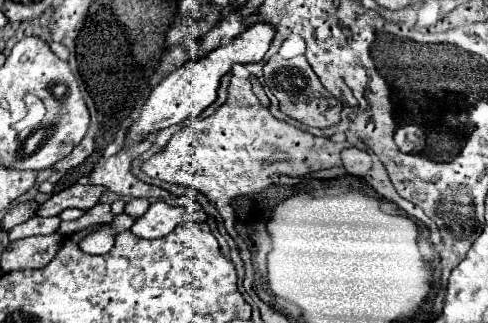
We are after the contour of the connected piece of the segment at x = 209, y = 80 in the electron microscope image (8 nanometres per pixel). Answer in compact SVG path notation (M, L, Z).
M257 22L253 26L249 26L245 32L241 32L239 36L235 36L229 44L219 46L219 50L211 50L211 54L203 56L203 58L195 58L185 62L181 68L173 70L169 76L165 76L147 96L139 116L133 120L133 124L127 130L127 142L137 142L141 140L141 136L151 134L151 132L159 132L161 128L167 128L171 124L179 124L189 116L197 116L201 114L207 106L211 106L217 100L217 88L221 78L231 70L231 66L235 62L261 62L265 52L269 50L269 44L273 40L273 28L269 24Z

